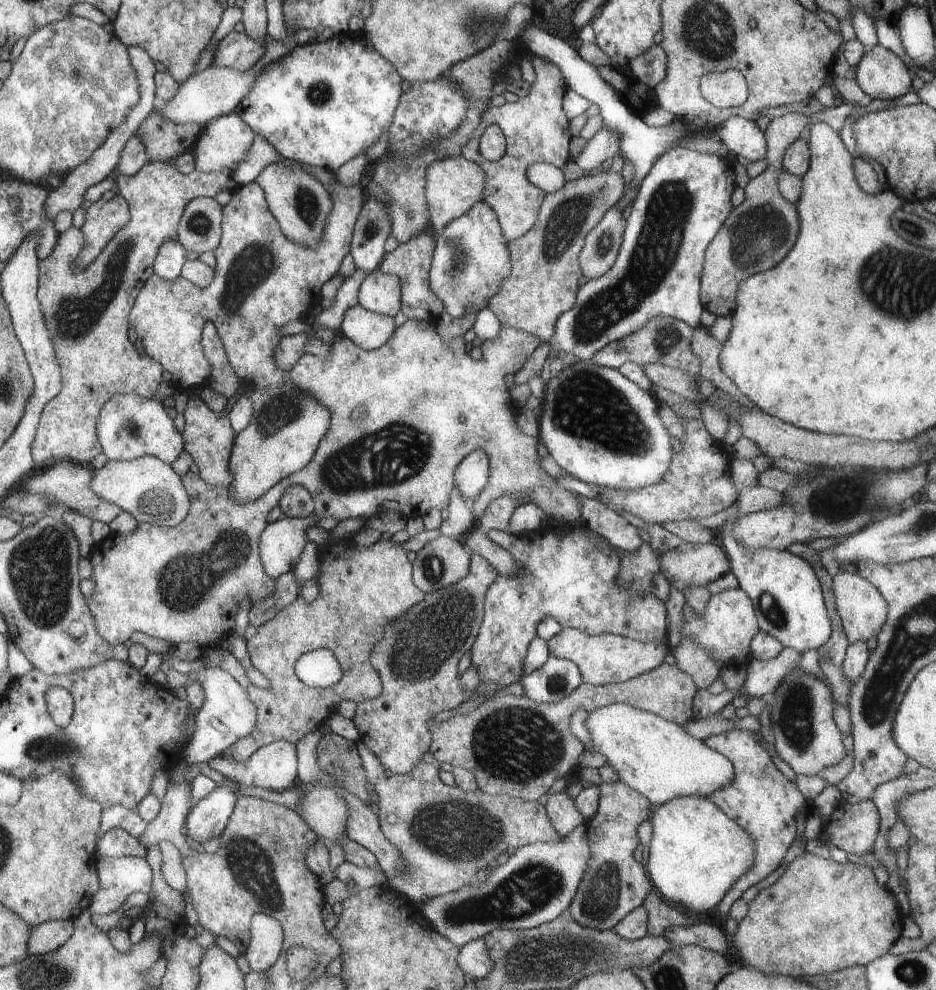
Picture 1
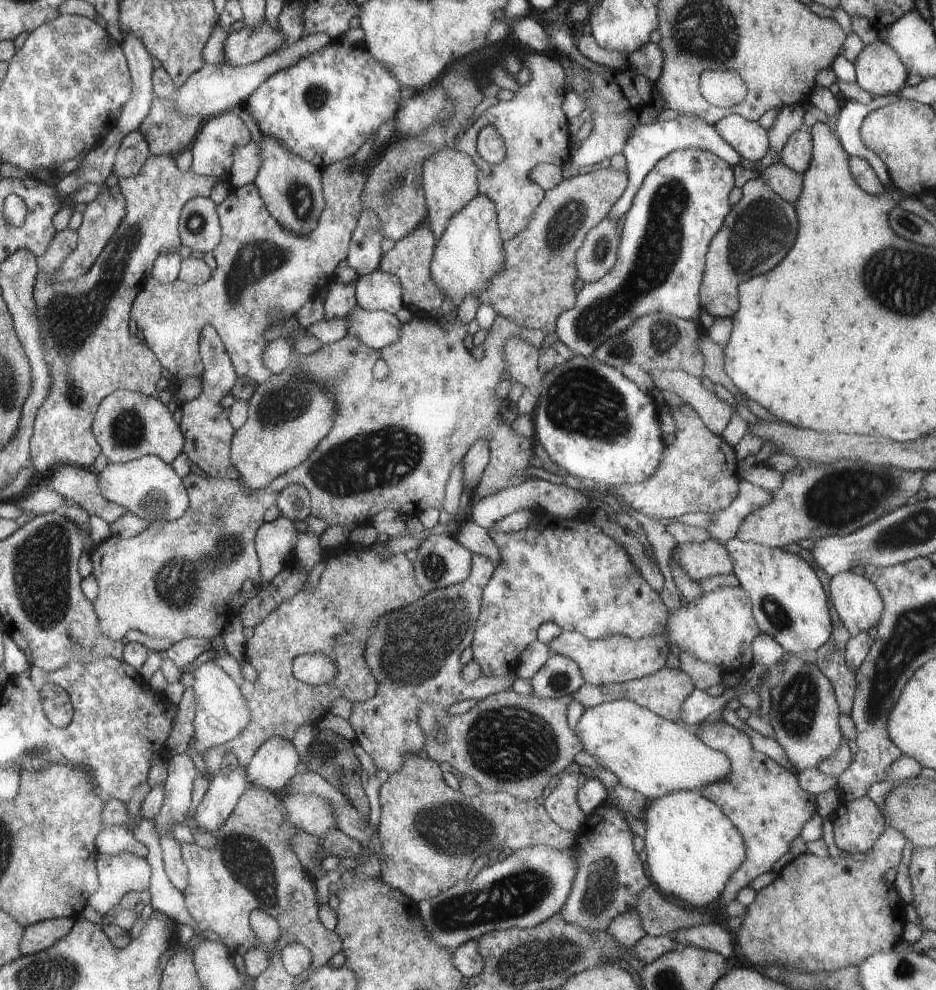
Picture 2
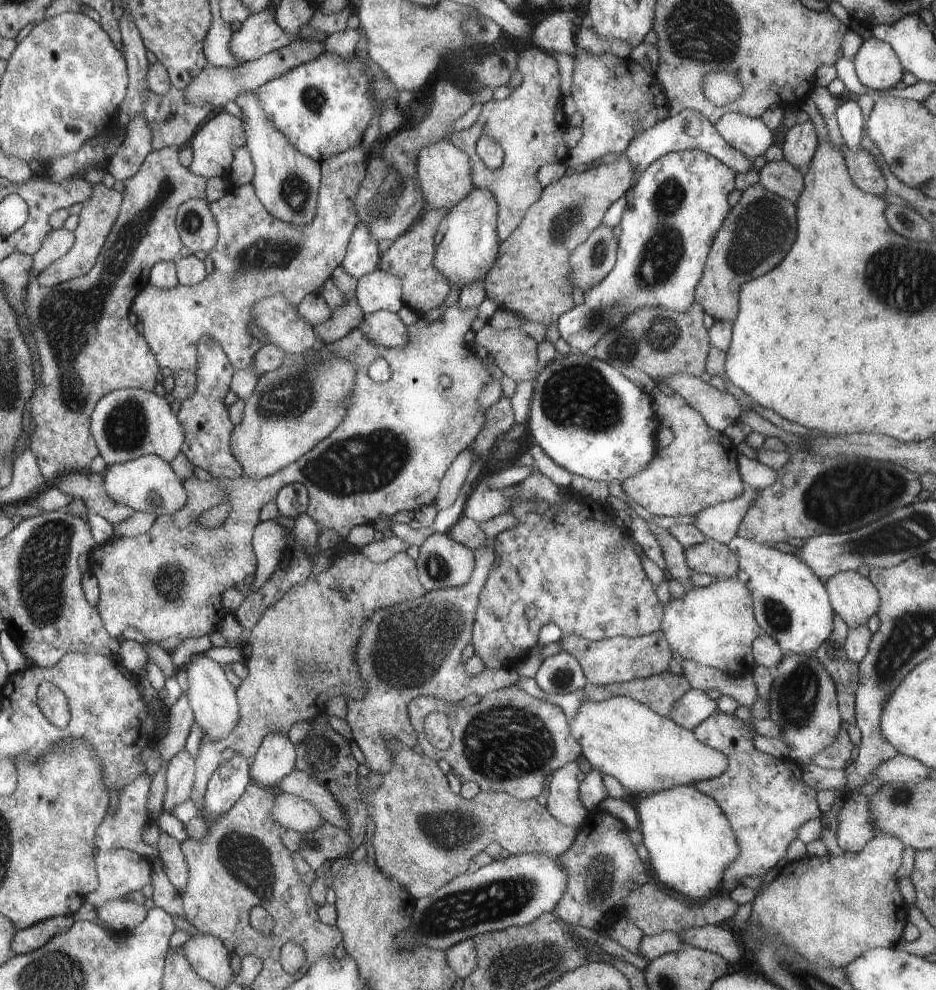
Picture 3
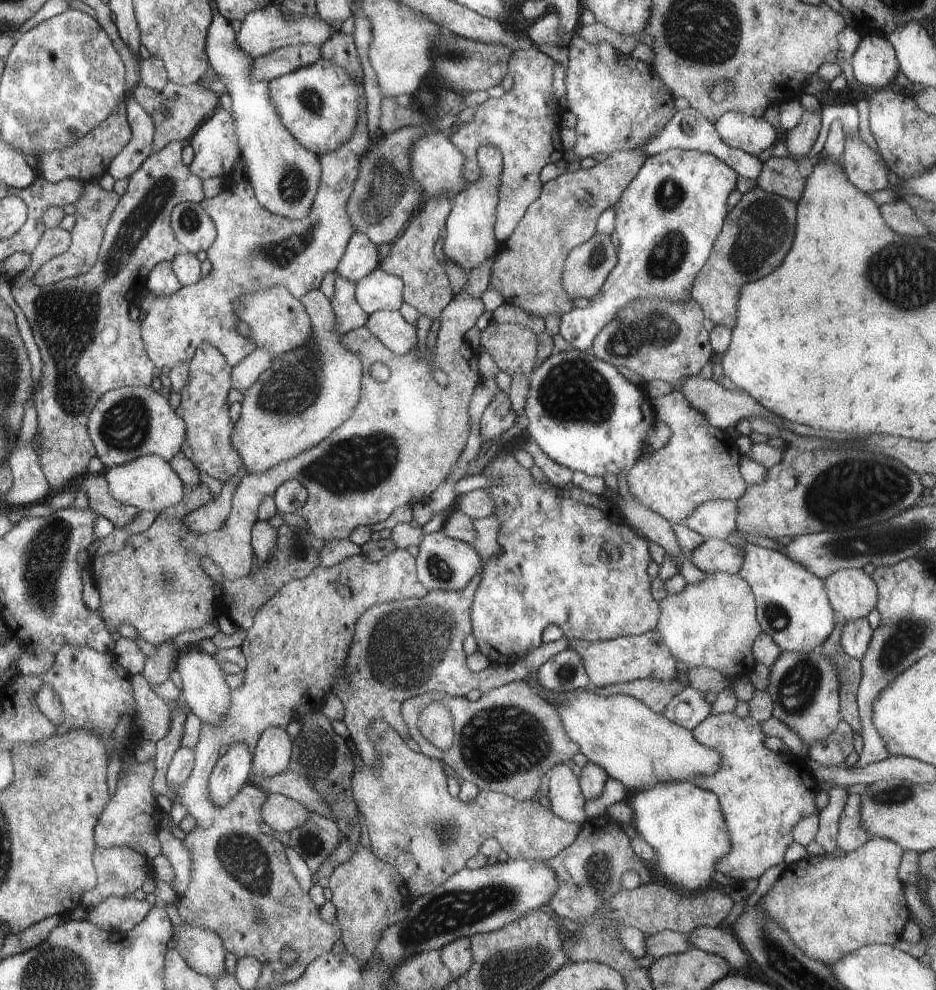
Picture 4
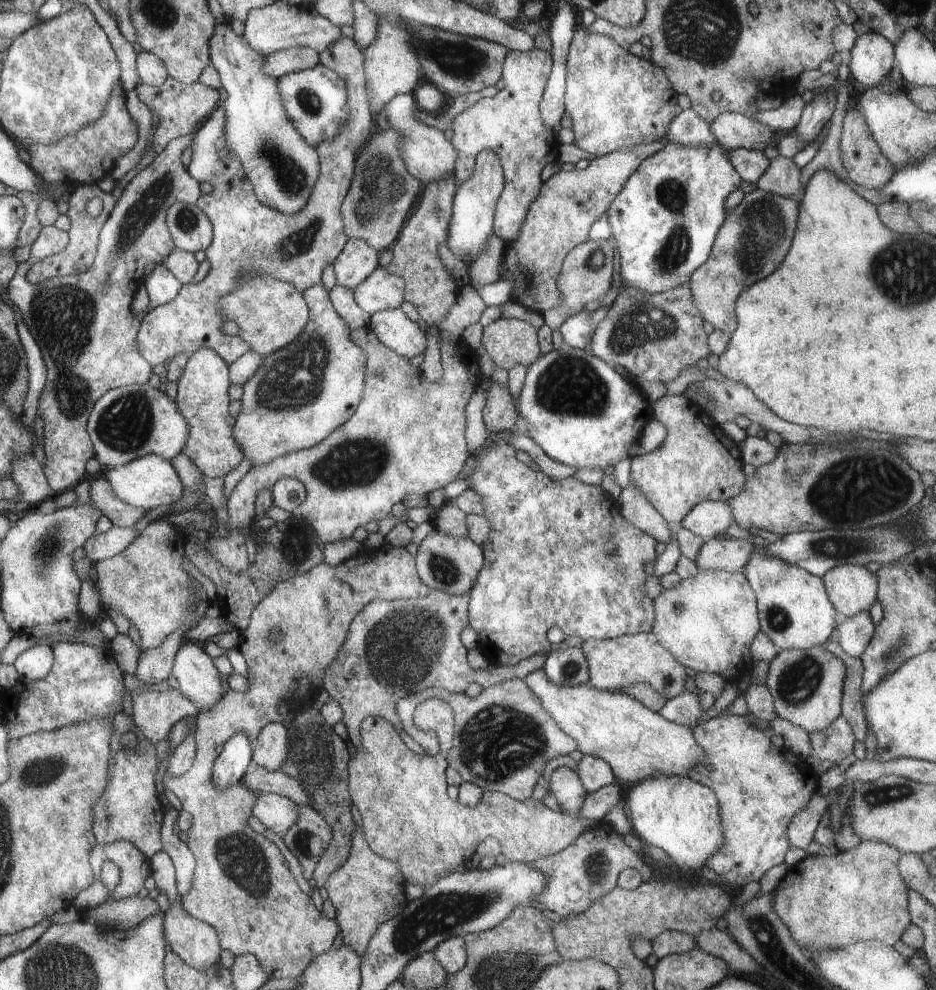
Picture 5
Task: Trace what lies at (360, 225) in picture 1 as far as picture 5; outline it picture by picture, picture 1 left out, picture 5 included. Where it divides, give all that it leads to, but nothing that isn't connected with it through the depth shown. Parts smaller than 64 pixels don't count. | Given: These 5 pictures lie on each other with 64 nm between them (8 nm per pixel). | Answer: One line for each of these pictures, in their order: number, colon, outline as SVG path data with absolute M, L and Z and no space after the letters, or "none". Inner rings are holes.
2: M363 210L359 214L359 222L351 234L349 254L345 258L347 266L351 266L359 278L365 274L371 274L373 270L379 268L379 264L381 264L379 242L381 240L383 240L383 234L381 234L379 216L375 212Z
3: M357 224L355 232L351 234L349 246L347 246L347 256L341 264L341 268L353 276L353 278L363 278L371 272L377 270L381 260L381 254L377 252L377 240L369 234L365 224Z
4: M353 234L339 266L333 270L337 276L357 284L379 268L377 246L365 234Z
5: M349 240L343 252L333 262L337 286L355 290L361 282L365 282L379 268L377 260L379 260L377 250L371 248L367 242Z

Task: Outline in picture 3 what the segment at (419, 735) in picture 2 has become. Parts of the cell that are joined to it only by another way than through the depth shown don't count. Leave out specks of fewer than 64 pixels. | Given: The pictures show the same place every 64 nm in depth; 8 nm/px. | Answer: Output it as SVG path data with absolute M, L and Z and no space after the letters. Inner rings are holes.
M511 514L495 516L479 524L487 540L481 548L475 550L475 570L467 584L453 590L433 590L411 602L379 608L361 626L355 662L367 692L361 700L347 700L347 716L343 720L349 724L353 740L365 756L363 770L377 774L391 770L391 752L383 748L383 734L395 736L397 742L403 742L409 748L417 744L419 734L415 734L407 714L411 700L431 696L449 704L457 704L467 694L477 694L483 698L485 694L517 686L519 674L513 664L501 670L485 668L479 676L469 676L461 662L461 650L473 640L473 622L479 606L479 594L487 584L489 570L495 564L495 538L501 532L511 530L511 526L515 526L515 518Z

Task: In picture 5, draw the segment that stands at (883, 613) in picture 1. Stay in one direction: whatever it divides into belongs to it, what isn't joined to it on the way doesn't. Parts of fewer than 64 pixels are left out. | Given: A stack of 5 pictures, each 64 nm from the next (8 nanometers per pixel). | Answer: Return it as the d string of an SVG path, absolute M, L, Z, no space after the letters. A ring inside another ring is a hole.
M837 566L823 574L821 580L833 608L847 618L867 612L877 602L877 574L865 566Z

